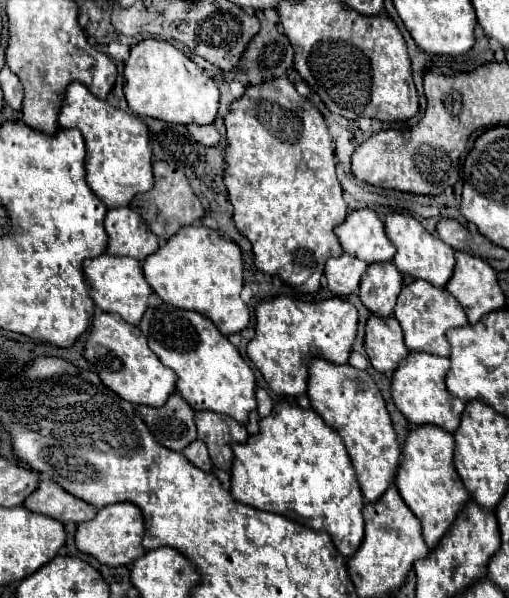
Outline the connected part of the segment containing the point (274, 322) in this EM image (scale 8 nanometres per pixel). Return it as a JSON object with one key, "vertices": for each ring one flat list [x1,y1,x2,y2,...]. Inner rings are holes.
{"vertices":[[278,295,270,301,262,301,256,307,256,335,248,343,246,353,250,361,260,369,274,393,298,397,306,391,306,365,310,357,324,357,326,361,338,365,348,363,348,355,356,339,356,325,358,311,350,301,342,297,310,303]]}

